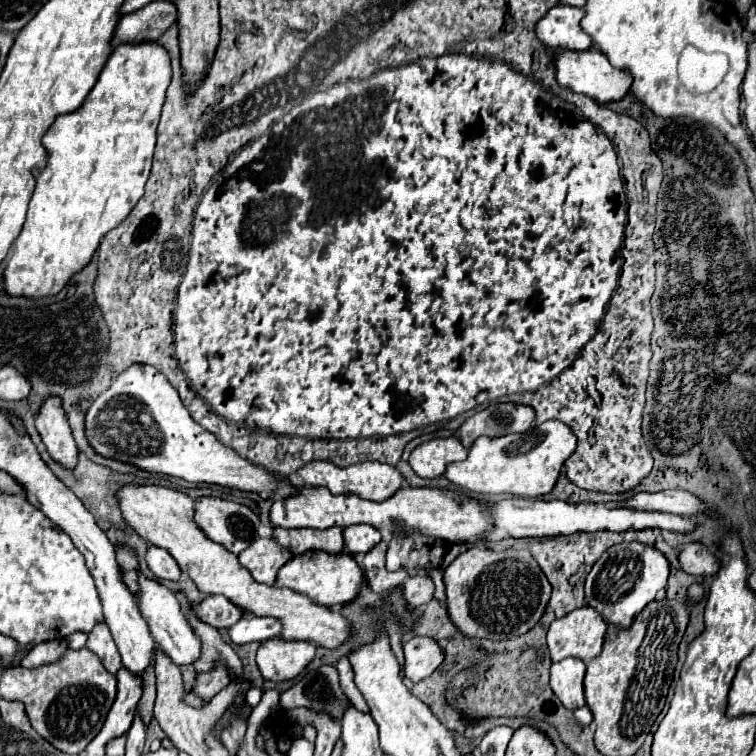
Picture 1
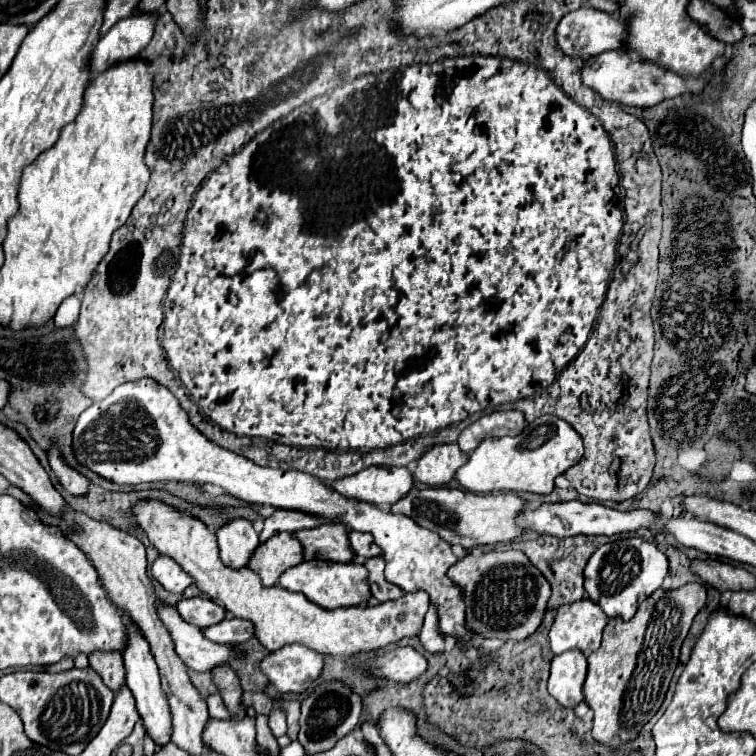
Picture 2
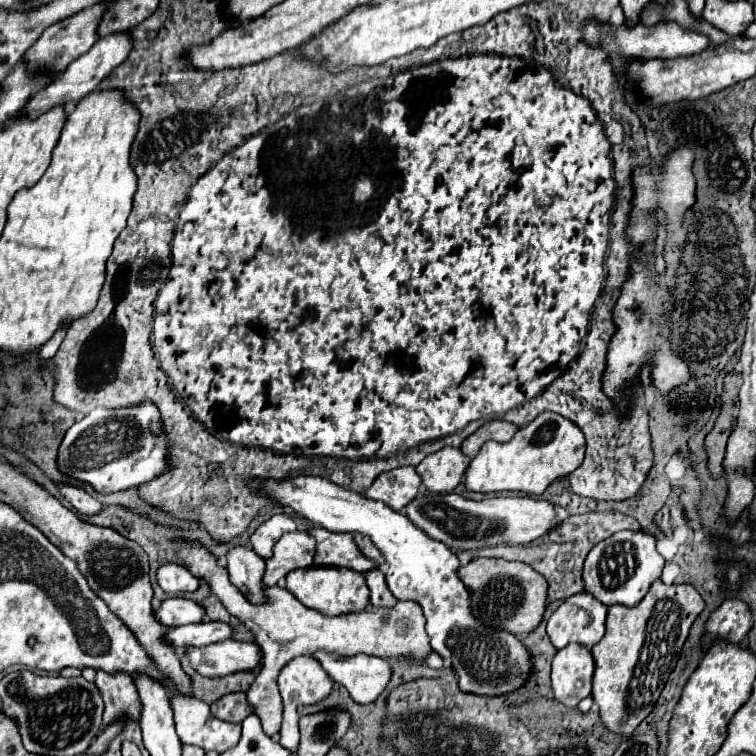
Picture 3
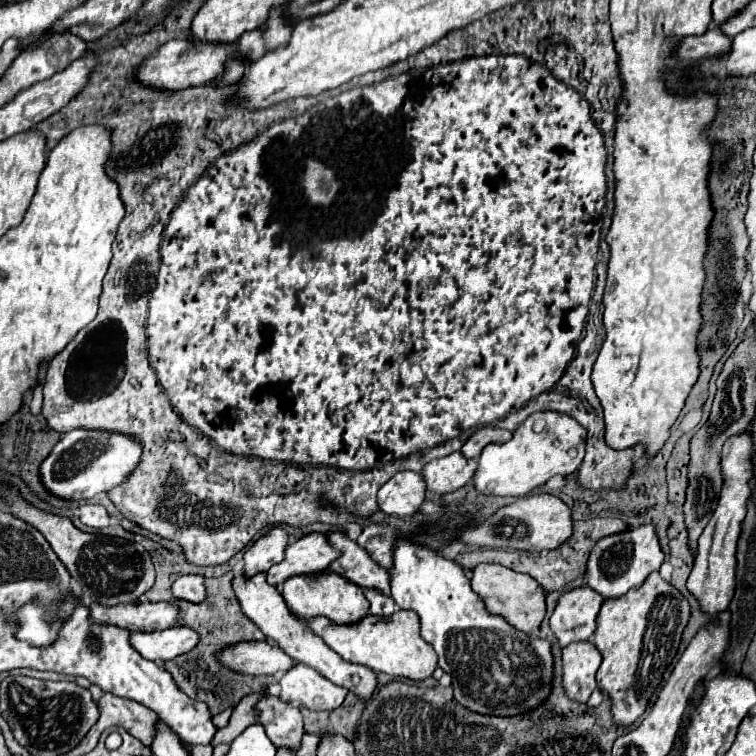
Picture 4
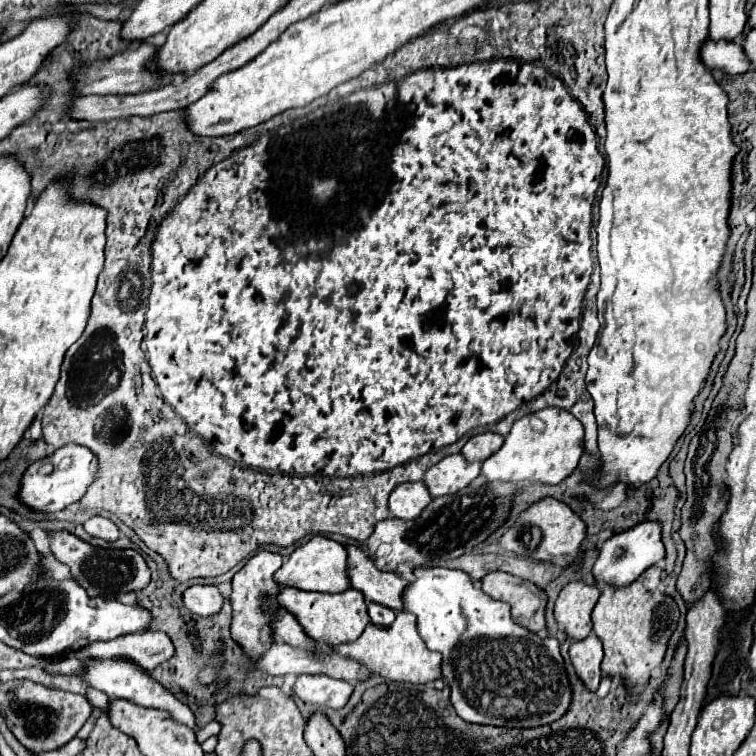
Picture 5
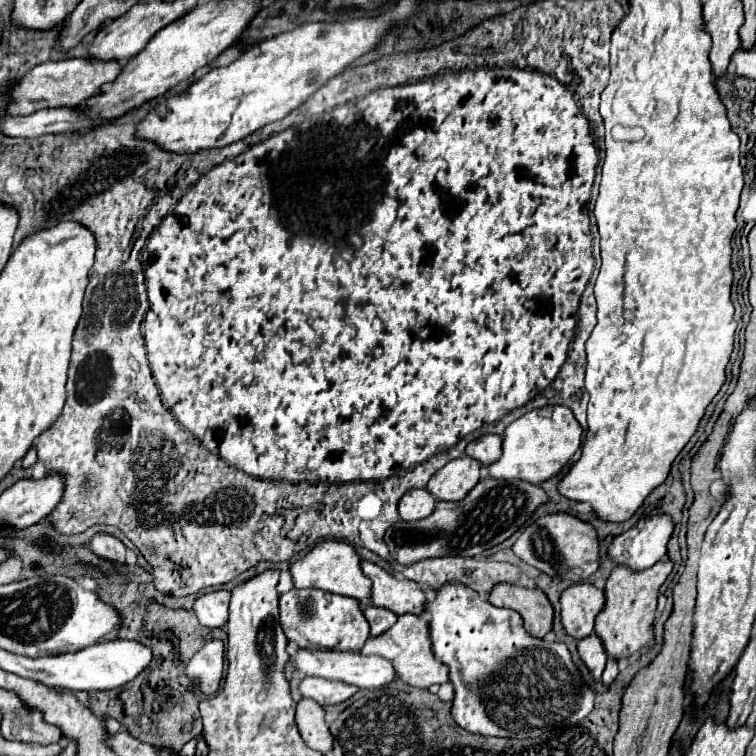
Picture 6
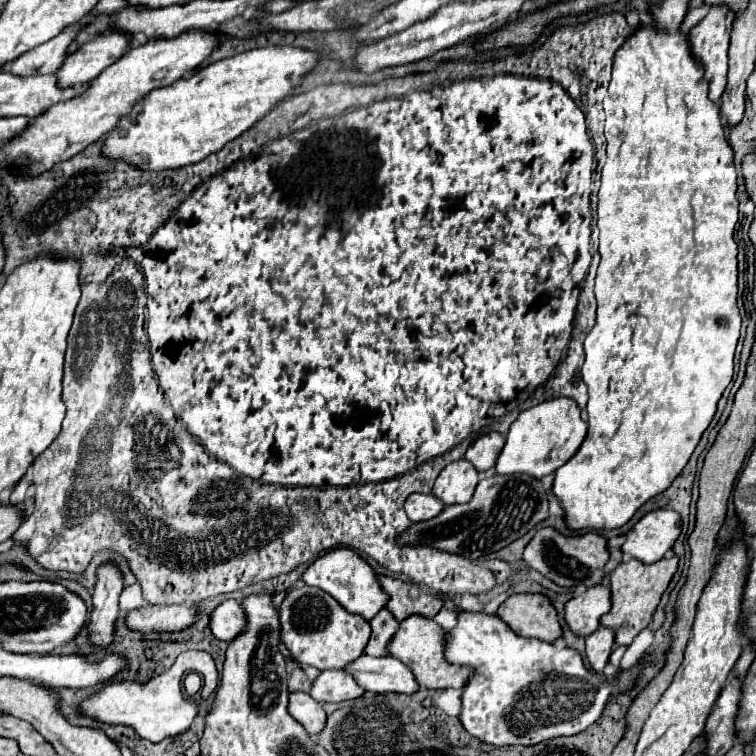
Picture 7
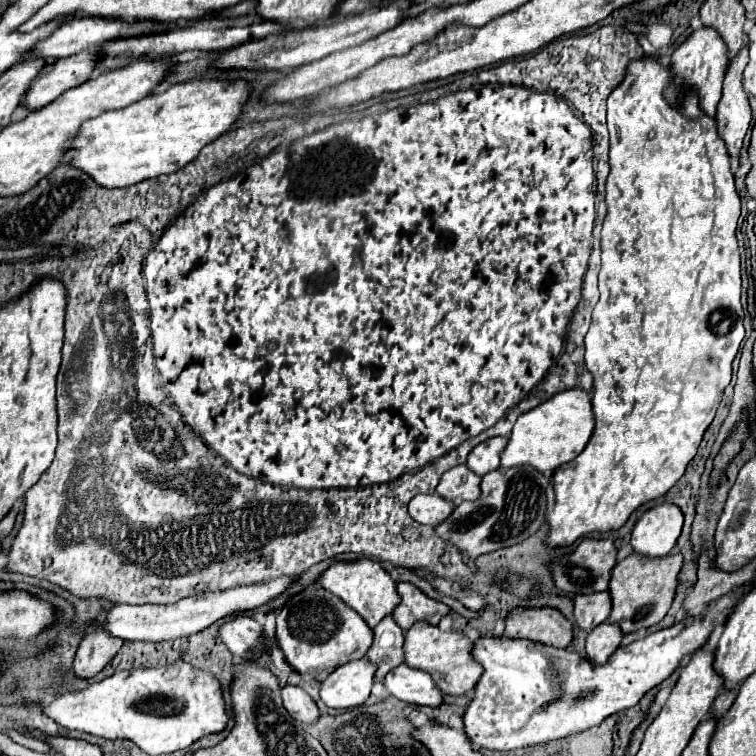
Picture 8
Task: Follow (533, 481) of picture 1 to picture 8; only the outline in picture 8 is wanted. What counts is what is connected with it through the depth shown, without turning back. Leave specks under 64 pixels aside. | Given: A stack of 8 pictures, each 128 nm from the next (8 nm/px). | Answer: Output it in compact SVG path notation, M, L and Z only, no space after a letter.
M582 388L562 390L516 420L508 446L502 452L500 468L528 464L544 474L554 472L562 464L572 462L586 448L592 432L594 432L594 412L592 412L590 394Z

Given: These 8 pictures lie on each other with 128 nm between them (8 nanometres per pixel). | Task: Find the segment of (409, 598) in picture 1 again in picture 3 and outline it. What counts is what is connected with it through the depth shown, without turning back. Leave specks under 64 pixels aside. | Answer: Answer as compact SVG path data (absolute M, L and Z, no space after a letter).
M176 540L174 544L178 548L178 556L186 562L186 568L194 576L204 578L210 584L212 592L216 592L226 610L232 612L232 616L236 616L250 632L254 632L256 642L264 652L262 670L254 680L254 684L250 686L250 690L246 692L246 700L248 706L252 708L252 714L260 718L262 728L268 736L280 732L282 700L278 694L276 678L284 668L284 664L288 664L292 658L312 654L316 650L328 650L328 652L338 652L342 656L370 654L378 658L394 658L394 660L404 658L410 662L424 664L428 654L432 652L428 634L424 630L424 614L420 612L418 604L398 602L394 608L370 608L356 614L342 614L332 618L306 608L288 590L274 586L266 588L268 604L254 606L248 604L248 600L244 600L244 596L236 586L232 586L228 572L222 566L218 566L216 558L206 548L202 548L196 542L182 542L182 540Z

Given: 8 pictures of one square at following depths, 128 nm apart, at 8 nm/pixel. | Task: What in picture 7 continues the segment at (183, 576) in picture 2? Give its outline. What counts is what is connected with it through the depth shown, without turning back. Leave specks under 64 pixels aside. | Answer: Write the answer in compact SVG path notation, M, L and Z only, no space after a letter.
M226 600L210 618L210 630L218 640L232 642L246 630L246 614L236 600Z

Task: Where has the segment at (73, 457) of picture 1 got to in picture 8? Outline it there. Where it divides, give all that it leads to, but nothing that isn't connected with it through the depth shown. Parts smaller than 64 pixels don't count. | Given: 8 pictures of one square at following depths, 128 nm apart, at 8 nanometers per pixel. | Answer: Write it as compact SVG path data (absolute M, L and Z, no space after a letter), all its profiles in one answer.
M104 630L86 634L74 658L74 666L72 666L74 676L86 678L86 680L94 678L110 664L110 660L116 656L120 648L122 648L122 642L108 636Z

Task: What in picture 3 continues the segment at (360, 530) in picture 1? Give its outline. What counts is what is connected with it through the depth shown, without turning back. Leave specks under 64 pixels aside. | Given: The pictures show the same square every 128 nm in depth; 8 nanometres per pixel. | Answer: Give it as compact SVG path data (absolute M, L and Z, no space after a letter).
M356 532L356 534L354 534L354 540L356 540L356 544L358 544L358 548L360 548L360 552L362 552L364 556L368 556L368 558L376 560L376 564L378 564L378 566L384 566L384 564L386 564L386 560L384 560L382 552L372 544L372 540L368 540L368 536L364 536L364 534Z

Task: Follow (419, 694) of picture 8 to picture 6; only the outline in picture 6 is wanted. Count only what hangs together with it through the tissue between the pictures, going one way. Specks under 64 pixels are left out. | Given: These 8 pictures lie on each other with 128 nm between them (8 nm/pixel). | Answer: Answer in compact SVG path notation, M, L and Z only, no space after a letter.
M298 650L296 658L292 660L294 666L306 674L306 676L322 676L328 680L340 680L354 684L358 688L382 688L388 686L398 678L394 666L390 660L384 660L380 656L364 656L364 654L354 654L354 652L308 652L308 650Z

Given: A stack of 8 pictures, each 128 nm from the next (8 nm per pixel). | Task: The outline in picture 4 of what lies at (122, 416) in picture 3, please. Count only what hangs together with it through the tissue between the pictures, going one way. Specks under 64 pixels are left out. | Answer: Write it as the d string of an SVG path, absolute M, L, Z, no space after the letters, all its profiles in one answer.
M72 430L66 432L60 442L52 448L50 456L40 464L40 482L56 498L64 500L88 500L96 494L108 492L136 468L140 462L140 444L128 436L108 432Z

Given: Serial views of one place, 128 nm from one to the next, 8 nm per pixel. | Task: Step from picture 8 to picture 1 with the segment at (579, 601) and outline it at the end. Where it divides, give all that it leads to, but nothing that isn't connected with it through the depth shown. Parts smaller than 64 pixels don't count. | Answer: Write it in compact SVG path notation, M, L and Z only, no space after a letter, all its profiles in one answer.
M574 608L562 618L556 618L548 630L548 652L552 662L568 656L580 658L584 664L600 654L608 624L590 608Z

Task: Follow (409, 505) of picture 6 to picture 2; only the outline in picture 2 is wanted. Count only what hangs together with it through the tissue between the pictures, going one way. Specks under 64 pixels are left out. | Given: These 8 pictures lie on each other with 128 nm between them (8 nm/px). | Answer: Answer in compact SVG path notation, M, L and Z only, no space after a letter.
M366 468L356 476L338 480L332 484L342 496L352 496L370 504L386 504L390 508L394 502L404 498L414 486L414 478L408 468Z

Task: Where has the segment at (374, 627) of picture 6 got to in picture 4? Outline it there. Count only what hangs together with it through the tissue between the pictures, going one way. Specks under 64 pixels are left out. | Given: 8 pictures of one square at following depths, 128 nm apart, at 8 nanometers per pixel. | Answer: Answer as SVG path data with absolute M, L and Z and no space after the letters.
M366 592L366 598L370 602L370 614L374 616L390 616L396 612L396 604L392 604L390 596L384 596L380 592Z

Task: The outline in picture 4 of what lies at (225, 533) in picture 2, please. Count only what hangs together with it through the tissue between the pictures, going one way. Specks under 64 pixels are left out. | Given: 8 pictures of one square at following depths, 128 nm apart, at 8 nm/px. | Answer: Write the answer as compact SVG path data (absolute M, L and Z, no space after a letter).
M256 574L252 580L244 580L242 576L236 576L236 596L240 600L240 606L244 610L244 614L248 614L256 626L260 626L260 630L264 632L266 638L274 640L288 656L292 656L296 662L308 664L312 668L316 668L318 672L322 672L328 680L332 680L334 684L346 686L350 692L354 692L360 698L370 698L372 692L376 690L376 672L372 672L370 668L364 668L360 664L348 664L346 660L340 660L340 656L336 656L336 652L332 652L332 648L328 648L324 644L324 640L320 640L306 624L302 624L284 604L282 594L276 590L276 586L270 586L266 582L266 574Z

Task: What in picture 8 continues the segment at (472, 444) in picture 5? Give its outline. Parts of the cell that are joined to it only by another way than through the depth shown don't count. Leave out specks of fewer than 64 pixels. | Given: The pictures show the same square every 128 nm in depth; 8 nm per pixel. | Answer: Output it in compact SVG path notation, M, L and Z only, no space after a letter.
M490 438L478 444L468 456L468 468L478 476L484 476L500 468L500 454L506 448L508 438Z

